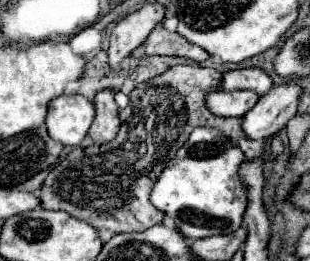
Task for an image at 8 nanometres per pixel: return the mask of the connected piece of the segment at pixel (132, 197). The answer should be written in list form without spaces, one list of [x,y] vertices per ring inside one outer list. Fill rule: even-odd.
[[[176,65],[162,75],[140,83],[130,93],[130,103],[120,115],[120,133],[110,143],[74,147],[50,169],[40,189],[42,207],[50,211],[66,211],[98,231],[146,231],[164,219],[164,213],[150,203],[150,191],[164,169],[164,163],[176,155],[194,127],[214,127],[238,145],[246,159],[258,157],[264,149],[264,141],[252,141],[242,133],[242,117],[216,117],[204,107],[204,97],[212,87],[220,85],[220,81],[222,75],[216,69]]]

